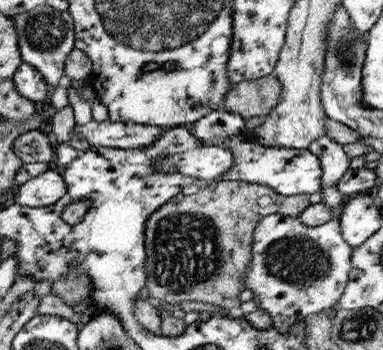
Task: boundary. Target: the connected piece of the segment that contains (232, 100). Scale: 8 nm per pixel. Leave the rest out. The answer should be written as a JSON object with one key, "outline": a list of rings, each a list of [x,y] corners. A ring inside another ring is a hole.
{"outline":[[[275,75],[232,85],[225,97],[224,109],[245,119],[265,117],[280,105],[281,83]]]}

